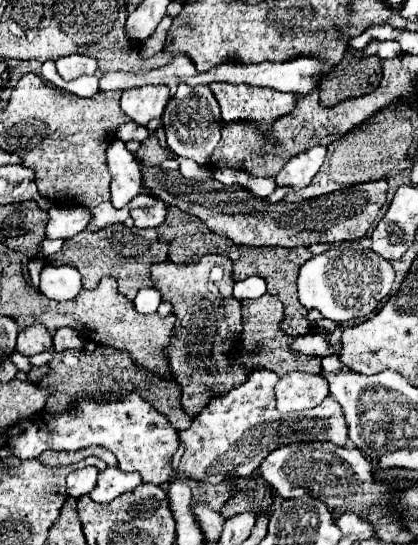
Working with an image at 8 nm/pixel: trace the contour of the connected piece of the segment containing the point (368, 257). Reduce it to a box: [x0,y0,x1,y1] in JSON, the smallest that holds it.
[298,242,394,322]

